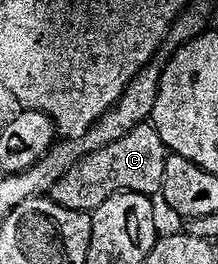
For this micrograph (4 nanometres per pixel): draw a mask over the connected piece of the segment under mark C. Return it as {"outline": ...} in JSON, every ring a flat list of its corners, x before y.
{"outline":[[154,123,142,124,125,134,125,138,117,138,117,142,89,152,78,160,61,178,61,182,53,186,50,199,57,201,62,208,95,214,102,204,110,205,120,194,134,194,139,198,158,197,165,182,168,155,165,142,161,142,161,134,157,134]]}

